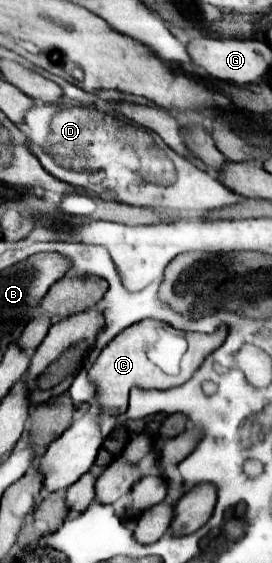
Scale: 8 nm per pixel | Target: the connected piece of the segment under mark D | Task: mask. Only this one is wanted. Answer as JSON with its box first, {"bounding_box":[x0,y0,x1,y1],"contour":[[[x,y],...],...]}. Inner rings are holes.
{"bounding_box":[19,105,240,215],"contour":[[[36,105],[26,113],[24,124],[19,128],[27,136],[30,150],[48,173],[76,189],[104,199],[150,209],[168,207],[172,211],[184,211],[192,215],[240,201],[240,197],[228,191],[216,175],[208,175],[188,159],[174,153],[156,133],[92,107],[82,109]],[[88,163],[90,169],[96,169],[97,172],[74,171],[84,167],[88,169]]]}

